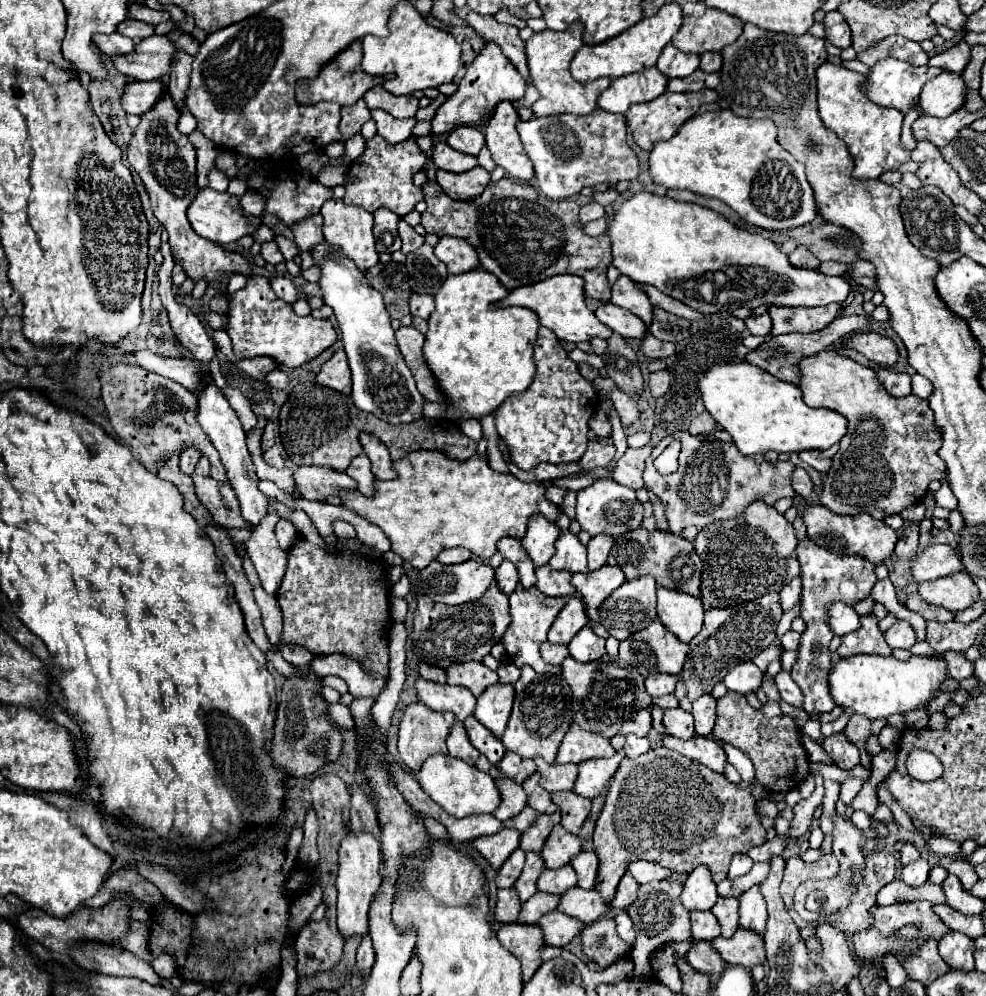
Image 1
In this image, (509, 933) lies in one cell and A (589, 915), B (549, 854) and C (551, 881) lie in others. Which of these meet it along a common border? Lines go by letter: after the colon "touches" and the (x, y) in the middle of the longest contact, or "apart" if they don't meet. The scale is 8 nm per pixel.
A: apart
B: apart
C: apart

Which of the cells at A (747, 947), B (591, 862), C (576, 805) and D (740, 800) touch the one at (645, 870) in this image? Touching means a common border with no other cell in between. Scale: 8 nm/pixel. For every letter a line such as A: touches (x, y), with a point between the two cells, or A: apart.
A: apart
B: apart
C: apart
D: touches (651, 861)

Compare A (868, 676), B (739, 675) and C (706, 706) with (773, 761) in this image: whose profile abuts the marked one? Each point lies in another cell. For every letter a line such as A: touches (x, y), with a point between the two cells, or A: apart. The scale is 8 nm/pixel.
A: apart
B: touches (736, 691)
C: touches (715, 716)

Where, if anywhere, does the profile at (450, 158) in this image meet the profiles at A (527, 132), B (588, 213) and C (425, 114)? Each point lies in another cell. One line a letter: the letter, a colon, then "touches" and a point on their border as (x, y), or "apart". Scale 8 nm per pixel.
A: apart
B: apart
C: apart

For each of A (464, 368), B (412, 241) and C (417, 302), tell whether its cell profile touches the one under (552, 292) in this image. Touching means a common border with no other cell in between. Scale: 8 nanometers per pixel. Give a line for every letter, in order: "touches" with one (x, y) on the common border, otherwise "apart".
A: touches (518, 306)
B: apart
C: apart

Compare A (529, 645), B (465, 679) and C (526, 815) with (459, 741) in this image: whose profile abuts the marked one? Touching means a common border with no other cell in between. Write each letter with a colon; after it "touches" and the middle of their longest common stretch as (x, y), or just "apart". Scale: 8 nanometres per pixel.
A: apart
B: apart
C: apart

